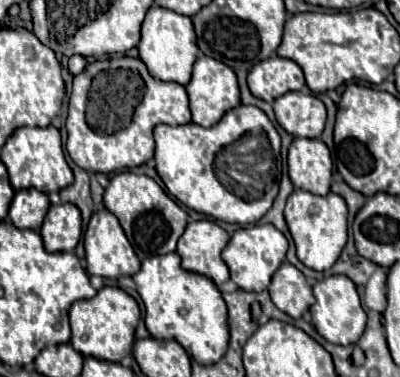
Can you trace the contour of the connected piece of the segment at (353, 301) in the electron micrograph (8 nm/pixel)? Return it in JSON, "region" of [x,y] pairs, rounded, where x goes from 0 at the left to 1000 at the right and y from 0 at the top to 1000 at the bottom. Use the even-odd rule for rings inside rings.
{"region":[[[818,732],[783,759],[783,780],[788,780],[788,806],[778,812],[778,838],[783,838],[778,854],[793,870],[793,881],[833,912],[858,912],[858,918],[888,912],[908,886],[918,849],[888,748],[868,743],[868,732]]]}

